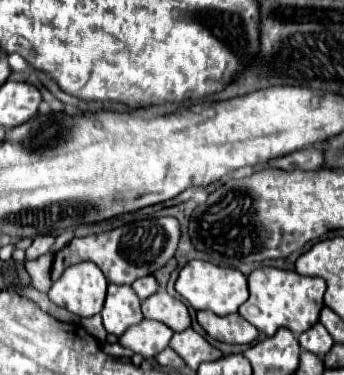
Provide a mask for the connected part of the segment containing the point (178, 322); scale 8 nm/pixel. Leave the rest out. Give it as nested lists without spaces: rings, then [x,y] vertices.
[[[164,290],[142,300],[142,314],[144,314],[144,318],[158,320],[158,322],[170,326],[174,332],[182,332],[190,326],[190,314],[188,314],[188,308],[184,306],[184,302],[180,302],[178,298],[172,298]]]

